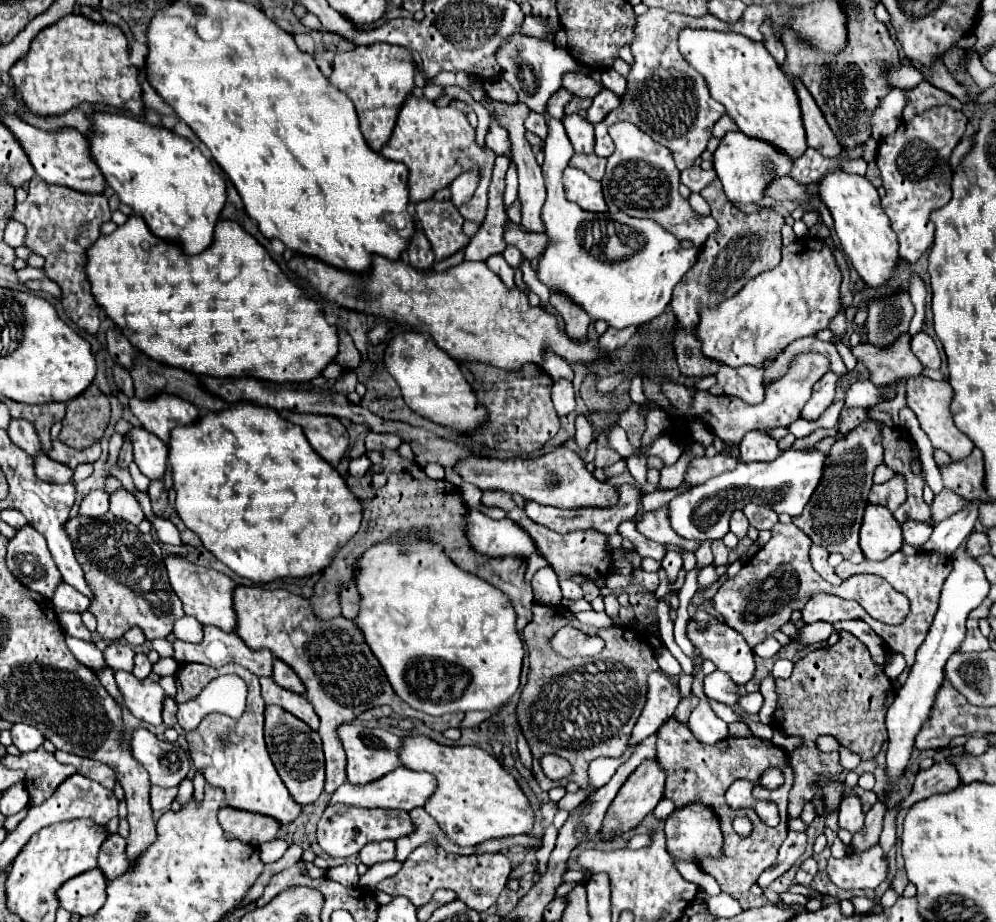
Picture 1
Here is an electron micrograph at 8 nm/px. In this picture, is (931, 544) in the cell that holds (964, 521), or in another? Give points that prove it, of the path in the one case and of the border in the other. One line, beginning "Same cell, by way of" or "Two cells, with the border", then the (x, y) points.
Same cell, by way of (941, 533)

